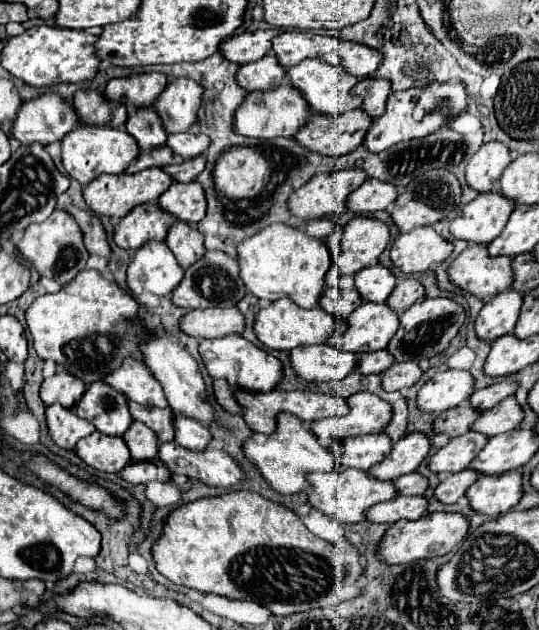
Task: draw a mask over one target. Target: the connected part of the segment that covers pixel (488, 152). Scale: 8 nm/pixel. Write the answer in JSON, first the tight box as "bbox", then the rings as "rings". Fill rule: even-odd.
{"bbox":[465,143,511,193],"rings":[[[485,143],[481,149],[471,157],[465,167],[467,185],[479,193],[499,191],[499,179],[503,169],[511,163],[509,149],[503,143]]]}

